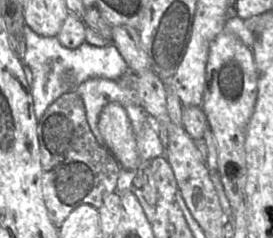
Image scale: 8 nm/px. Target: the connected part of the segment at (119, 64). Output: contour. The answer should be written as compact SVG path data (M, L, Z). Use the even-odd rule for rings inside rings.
M26 25L23 31L26 42L23 62L32 72L31 91L34 112L38 119L57 98L70 91L65 75L72 75L75 84L81 84L97 77L116 81L130 71L126 61L112 43L103 47L83 43L75 49L69 49L62 46L57 37L39 36Z

